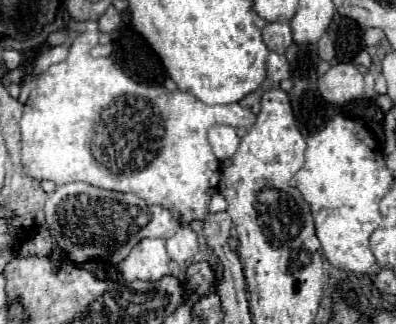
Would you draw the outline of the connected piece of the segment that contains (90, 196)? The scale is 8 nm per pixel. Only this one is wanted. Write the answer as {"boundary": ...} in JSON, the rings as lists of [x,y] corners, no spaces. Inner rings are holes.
{"boundary":[[[69,183],[57,187],[45,203],[45,219],[49,229],[53,231],[55,243],[77,265],[93,257],[105,257],[111,263],[119,263],[141,239],[167,239],[171,235],[169,209],[159,205],[147,205],[143,199],[135,195],[105,191],[89,183]]]}

